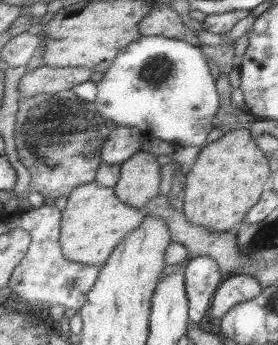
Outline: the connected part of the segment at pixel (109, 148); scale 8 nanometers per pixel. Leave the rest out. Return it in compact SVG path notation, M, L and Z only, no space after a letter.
M116 126L115 130L110 131L105 145L100 147L101 162L107 165L121 165L141 150L143 141L143 134L136 128Z

